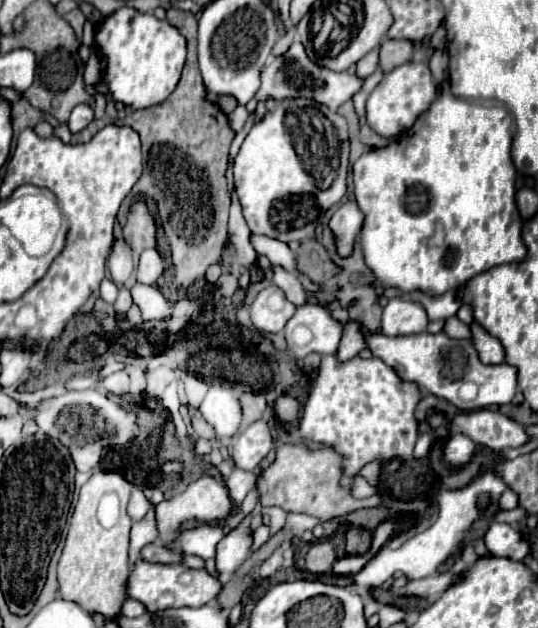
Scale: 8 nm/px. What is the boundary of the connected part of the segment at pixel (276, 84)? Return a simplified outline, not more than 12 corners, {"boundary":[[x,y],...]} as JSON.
{"boundary":[[297,40],[261,70],[257,102],[311,98],[337,110],[355,74],[313,64]]}

